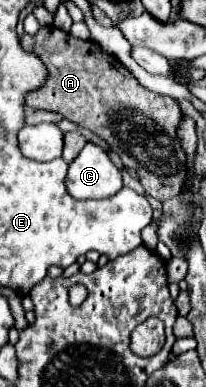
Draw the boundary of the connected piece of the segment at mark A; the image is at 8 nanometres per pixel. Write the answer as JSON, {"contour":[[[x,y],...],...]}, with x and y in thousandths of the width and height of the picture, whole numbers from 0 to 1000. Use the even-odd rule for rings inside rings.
{"contour":[[[257,65],[199,70],[180,90],[121,85],[102,121],[170,137],[228,173],[209,225],[141,235],[121,271],[296,292],[335,313],[481,349],[587,406],[597,426],[675,452],[675,473],[723,509],[801,519],[888,494],[908,468],[908,401],[888,401],[859,354],[869,307],[888,302],[859,256],[684,225],[558,142],[510,137],[461,106],[364,101]],[[723,313],[743,318],[743,339],[714,328]],[[782,359],[830,370],[801,375]]]}

